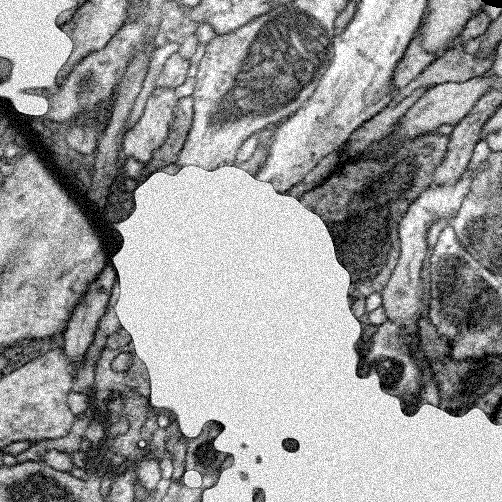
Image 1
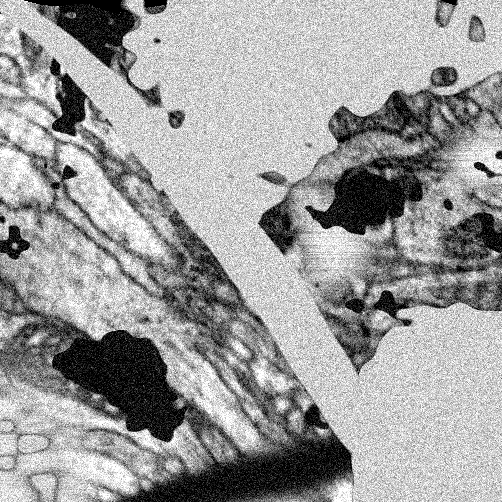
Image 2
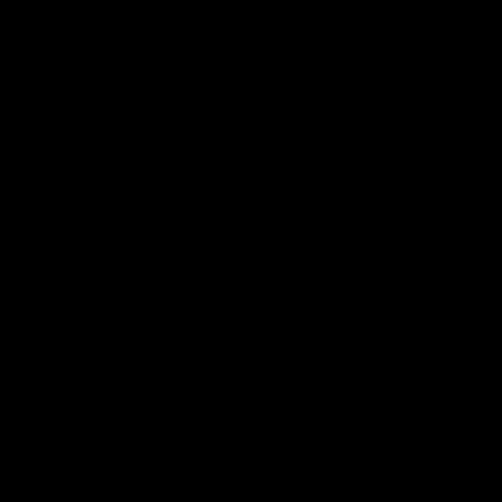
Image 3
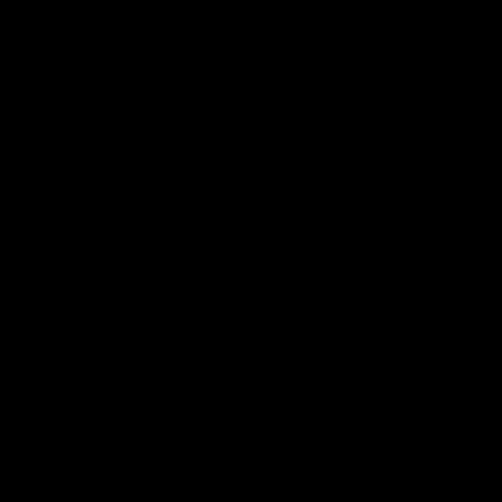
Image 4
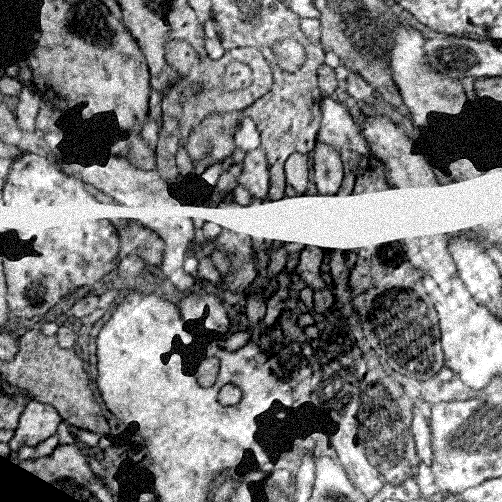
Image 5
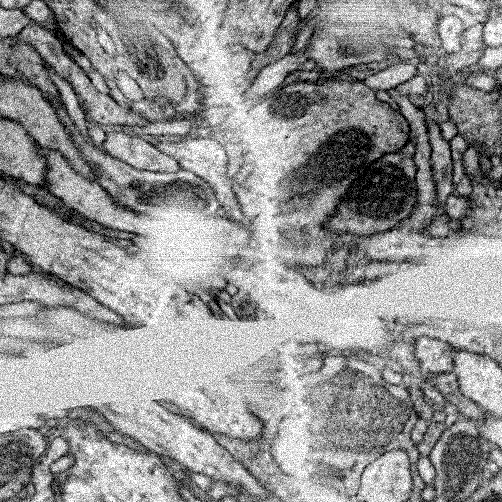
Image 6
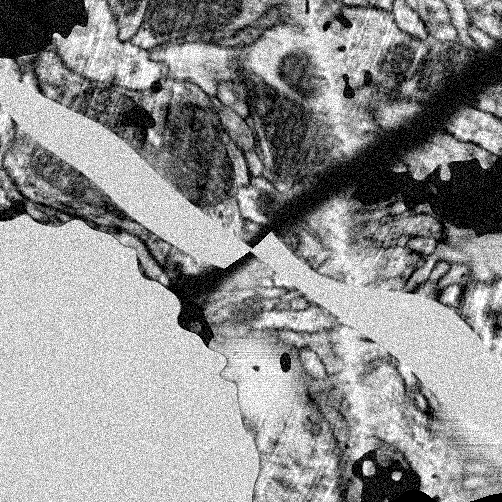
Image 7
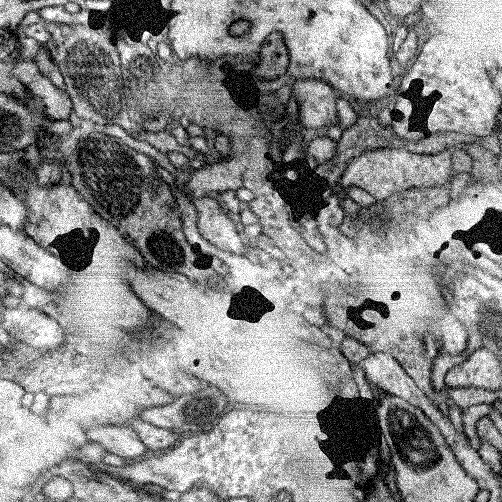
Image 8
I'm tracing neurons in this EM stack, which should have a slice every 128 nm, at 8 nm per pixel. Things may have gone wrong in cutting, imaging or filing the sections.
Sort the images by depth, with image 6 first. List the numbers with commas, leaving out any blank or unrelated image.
6, 2, 1, 7, 5, 8

